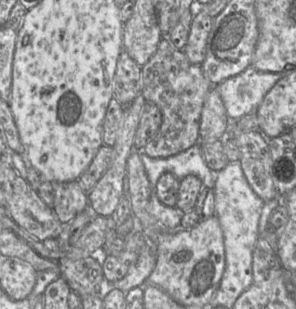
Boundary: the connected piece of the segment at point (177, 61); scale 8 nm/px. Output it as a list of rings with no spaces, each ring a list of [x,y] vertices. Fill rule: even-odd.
[[[162,38],[156,53],[142,67],[142,90],[146,102],[154,103],[162,113],[162,123],[156,135],[144,146],[143,152],[152,158],[167,158],[177,155],[199,143],[199,128],[202,108],[212,84],[201,65],[192,64],[183,50],[177,49],[169,38]]]

